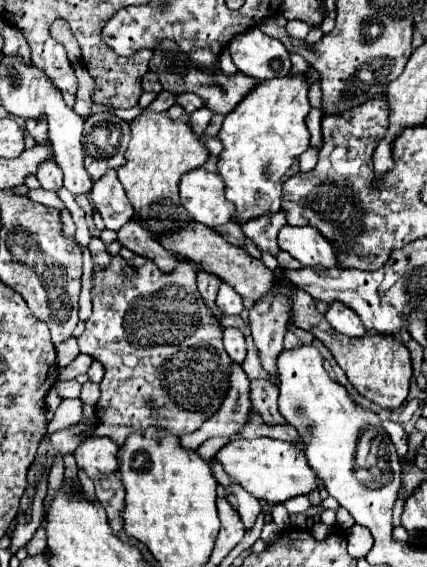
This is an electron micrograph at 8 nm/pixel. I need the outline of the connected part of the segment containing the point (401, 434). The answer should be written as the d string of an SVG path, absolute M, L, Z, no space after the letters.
M384 421L384 429L390 435L392 443L396 445L398 455L404 457L408 453L408 443L406 443L406 431L404 431L404 427L400 423L396 423L396 421Z

